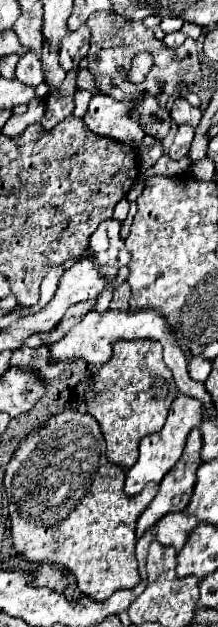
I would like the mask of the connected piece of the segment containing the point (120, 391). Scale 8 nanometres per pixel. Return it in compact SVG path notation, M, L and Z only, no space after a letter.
M119 339L113 343L113 357L105 365L93 369L83 395L87 413L99 421L99 427L105 435L107 457L111 463L125 469L135 465L139 441L143 435L155 433L163 427L175 395L179 395L179 391L171 369L163 363L163 351L157 341Z

